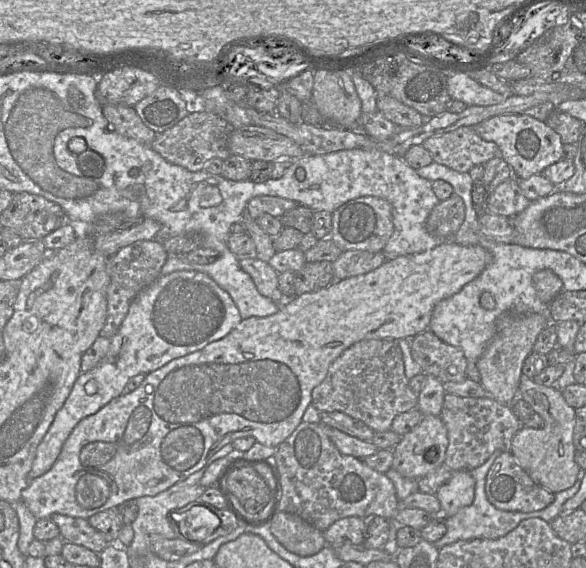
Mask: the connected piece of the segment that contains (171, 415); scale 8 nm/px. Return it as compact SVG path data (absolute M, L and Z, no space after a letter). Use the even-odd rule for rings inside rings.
M454 241L444 242L421 253L409 254L385 260L378 268L354 277L334 280L329 286L315 292L295 296L280 305L278 312L267 317L249 317L231 330L225 337L214 341L203 349L174 359L161 368L148 373L138 388L114 398L96 413L82 419L64 442L61 452L52 467L39 477L31 479L22 491L22 501L38 519L51 518L53 514L89 518L99 512L117 508L127 500L143 496L155 496L174 484L186 480L200 470L207 460L223 446L241 437L253 437L267 447L278 447L302 422L302 417L311 404L311 394L326 377L330 365L353 344L369 339L411 339L429 329L434 307L442 300L458 293L467 283L481 274L491 262L491 254L479 245L460 245Z

